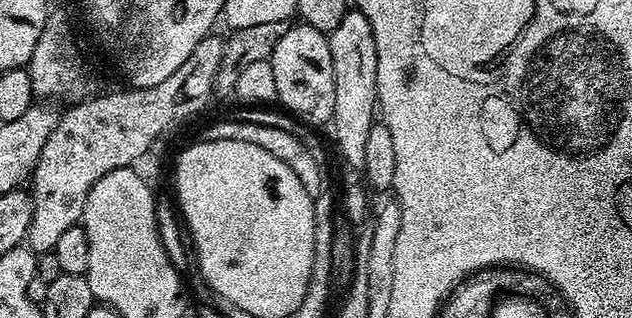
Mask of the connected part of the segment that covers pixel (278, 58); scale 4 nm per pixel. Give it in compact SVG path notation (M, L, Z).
M303 23L293 24L278 39L270 58L274 71L276 101L291 116L301 122L326 126L334 115L334 62L331 59L330 43L322 31Z

